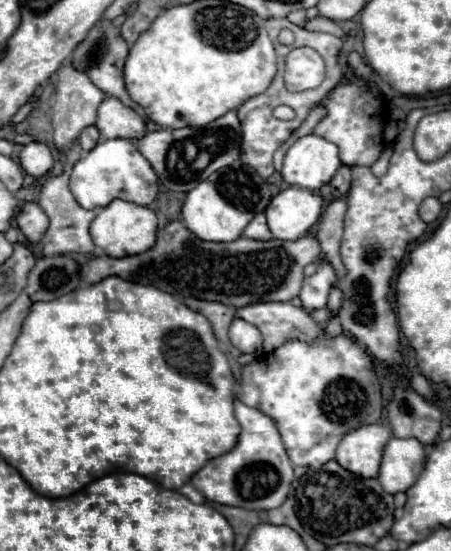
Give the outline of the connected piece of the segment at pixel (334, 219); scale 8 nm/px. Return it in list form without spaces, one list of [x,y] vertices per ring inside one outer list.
[[[334,199],[322,217],[322,223],[318,227],[318,241],[322,247],[322,253],[328,257],[328,263],[336,271],[336,279],[342,279],[346,275],[346,267],[340,261],[340,239],[342,239],[342,219],[346,213],[346,199]]]

